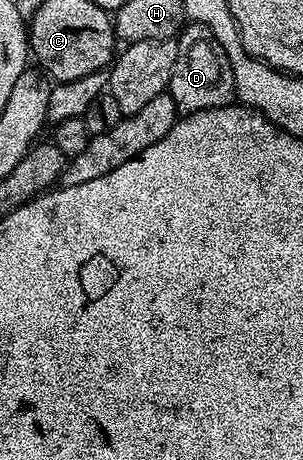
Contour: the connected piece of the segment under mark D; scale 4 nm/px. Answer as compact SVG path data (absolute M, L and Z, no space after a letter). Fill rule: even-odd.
M195 23L185 24L178 34L176 46L178 47L178 59L174 63L174 71L166 92L172 96L181 114L197 113L203 109L221 109L223 105L230 105L236 101L232 64L225 55L223 47L214 39L210 27Z

